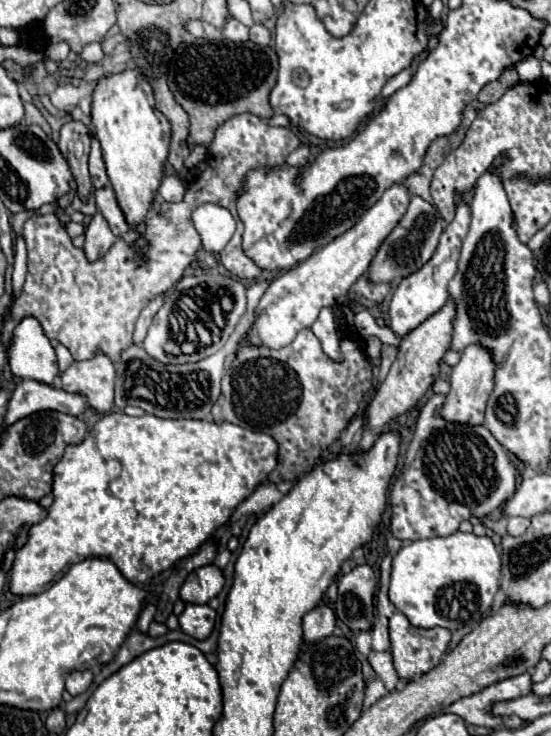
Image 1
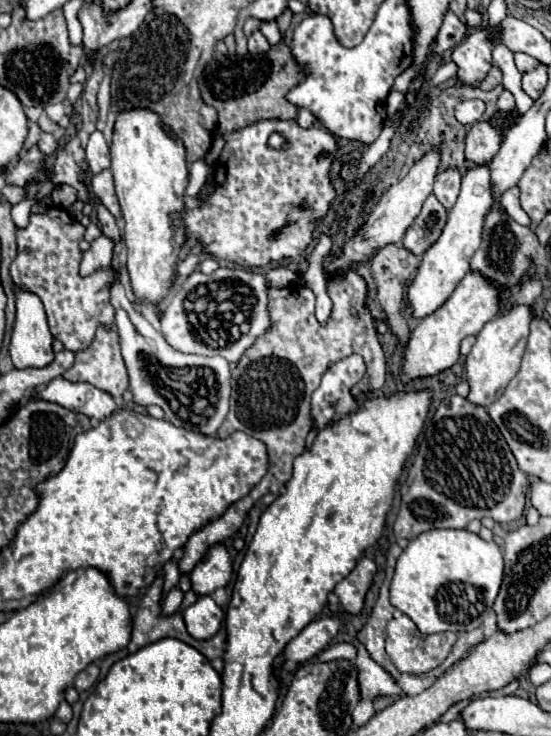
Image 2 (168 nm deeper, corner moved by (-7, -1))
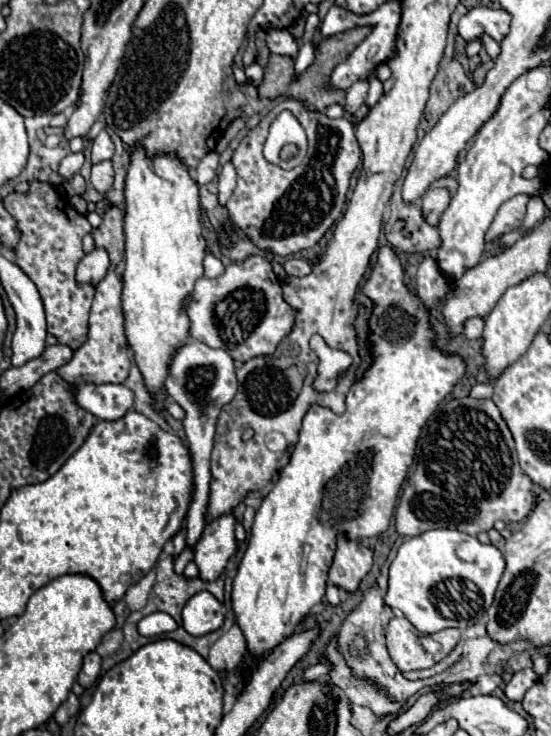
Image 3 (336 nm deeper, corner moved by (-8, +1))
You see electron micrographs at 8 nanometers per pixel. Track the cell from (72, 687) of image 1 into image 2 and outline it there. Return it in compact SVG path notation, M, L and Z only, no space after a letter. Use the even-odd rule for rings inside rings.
M91 664L91 666L87 666L87 670L81 670L81 672L77 674L77 678L75 678L75 688L77 688L79 692L91 690L91 688L95 686L97 678L99 678L99 668L97 668L97 664Z

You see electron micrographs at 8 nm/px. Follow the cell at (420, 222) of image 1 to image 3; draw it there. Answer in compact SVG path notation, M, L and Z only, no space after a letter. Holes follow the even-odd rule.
M428 188L426 194L420 200L422 206L422 216L430 226L438 226L442 212L446 210L450 202L450 194L444 188Z

